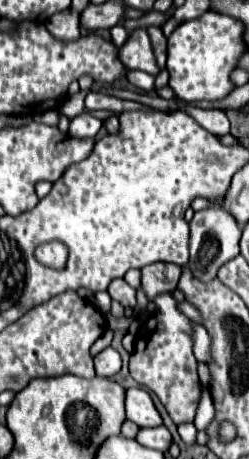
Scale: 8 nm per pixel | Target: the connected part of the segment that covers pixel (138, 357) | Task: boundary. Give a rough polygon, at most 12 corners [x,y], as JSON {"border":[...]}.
{"border":[[171,292],[141,322],[129,372],[175,424],[193,422],[201,382],[193,322]]}

